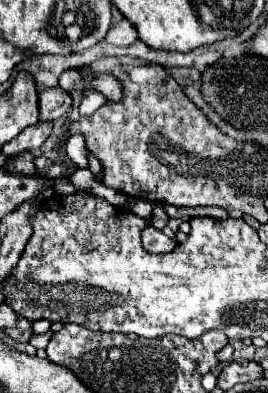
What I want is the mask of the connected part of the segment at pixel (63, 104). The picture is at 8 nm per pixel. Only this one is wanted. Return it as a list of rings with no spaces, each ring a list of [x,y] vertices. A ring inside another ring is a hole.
[[[44,88],[38,92],[38,106],[40,106],[40,120],[56,120],[62,114],[68,112],[72,104],[72,98],[68,92],[60,90],[60,88]]]

